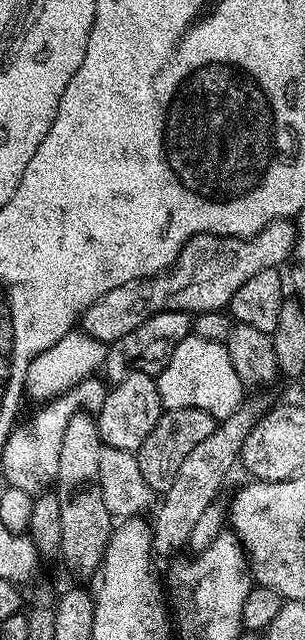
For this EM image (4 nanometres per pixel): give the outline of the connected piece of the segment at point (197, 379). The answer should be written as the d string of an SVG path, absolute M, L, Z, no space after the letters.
M194 335L177 343L165 371L159 373L157 384L164 410L200 409L213 415L219 423L240 412L242 405L239 404L245 396L241 379L237 379L237 371L233 371L233 359L229 359L226 344Z

